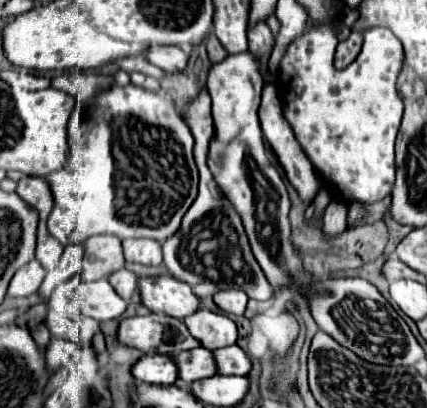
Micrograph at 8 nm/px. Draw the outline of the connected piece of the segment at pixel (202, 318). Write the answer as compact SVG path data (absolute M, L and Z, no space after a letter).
M201 309L191 315L185 325L189 327L191 335L211 351L233 345L237 341L237 325L227 315L219 315L209 309Z

